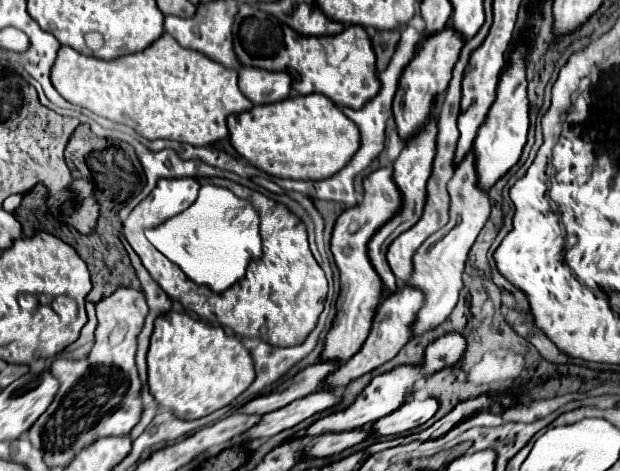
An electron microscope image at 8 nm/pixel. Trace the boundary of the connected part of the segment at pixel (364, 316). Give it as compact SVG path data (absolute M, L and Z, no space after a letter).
M385 167L369 173L363 179L363 189L365 189L363 201L353 207L347 207L337 217L333 227L331 253L339 269L341 291L337 299L337 313L325 337L325 347L319 355L319 361L351 359L351 355L359 351L363 339L369 335L371 319L375 315L375 307L379 305L379 275L375 275L375 269L367 259L367 239L371 239L371 235L377 231L379 225L383 225L387 219L391 219L391 215L395 215L395 211L401 207L401 195L391 179L391 169Z

